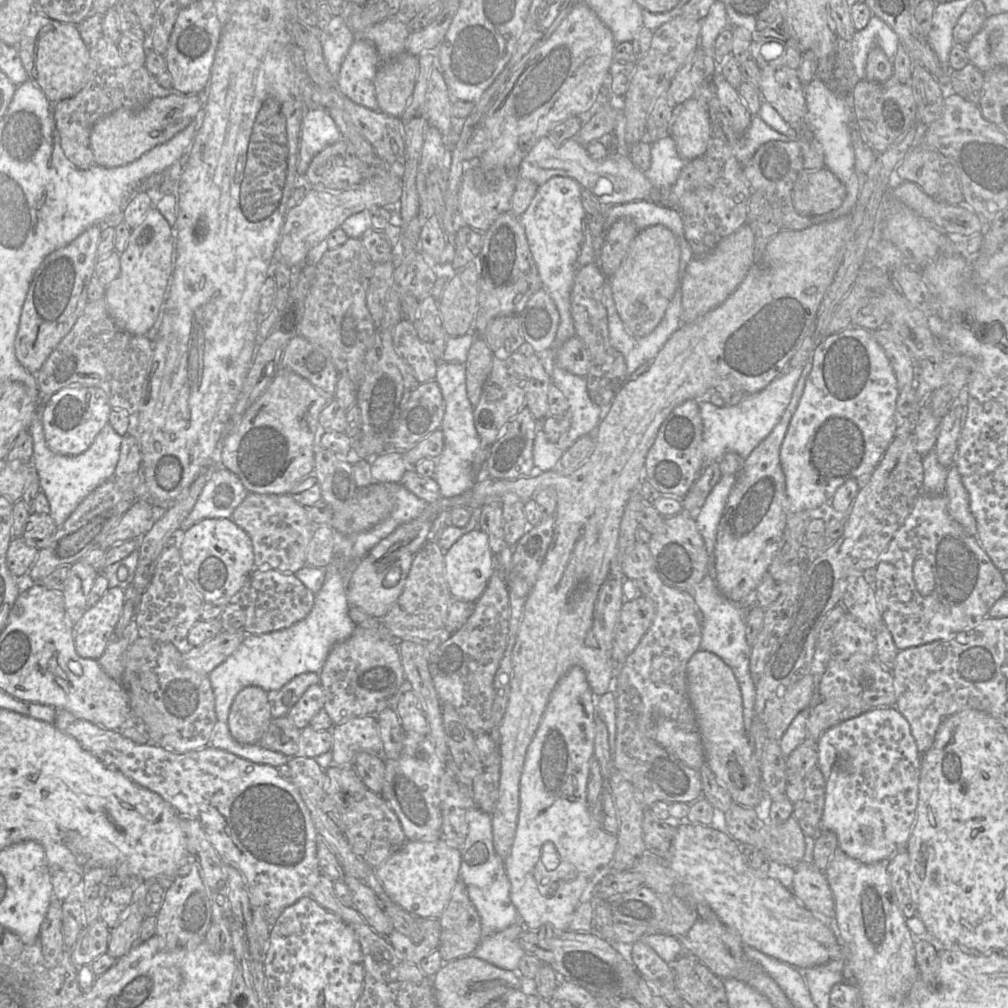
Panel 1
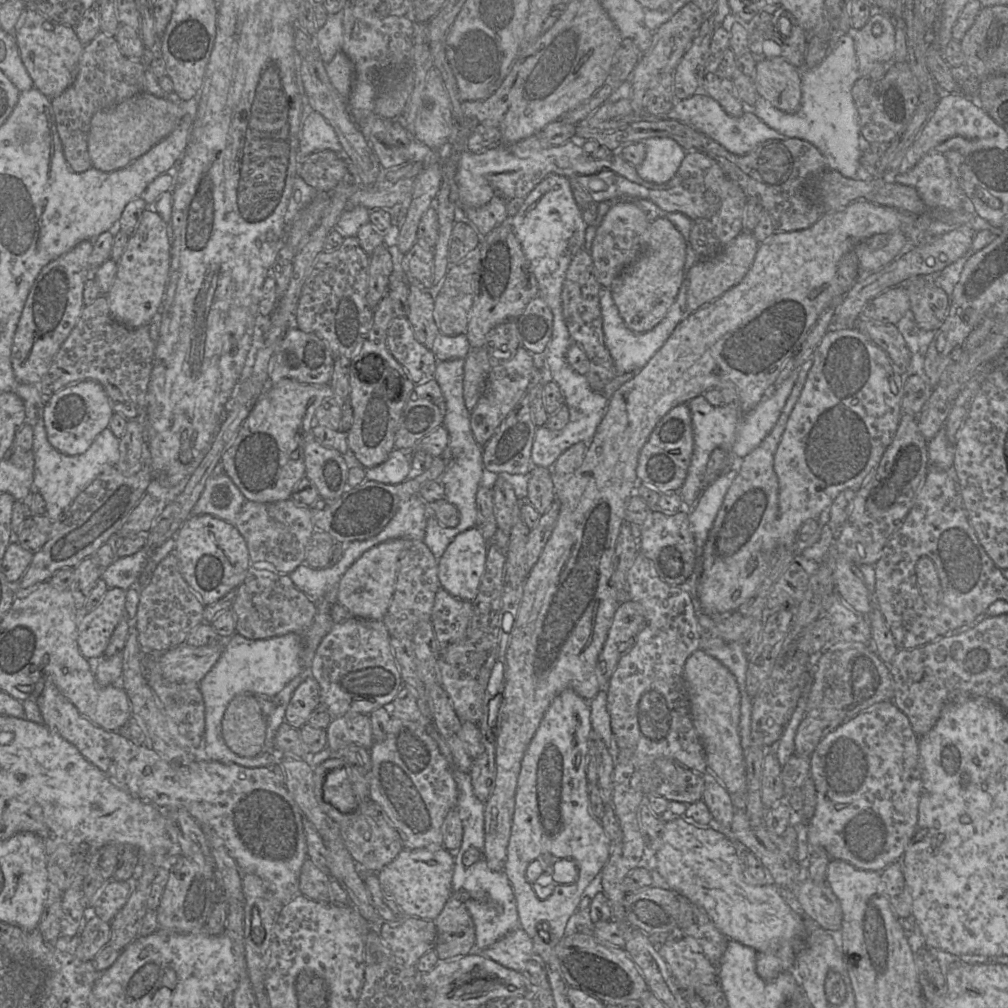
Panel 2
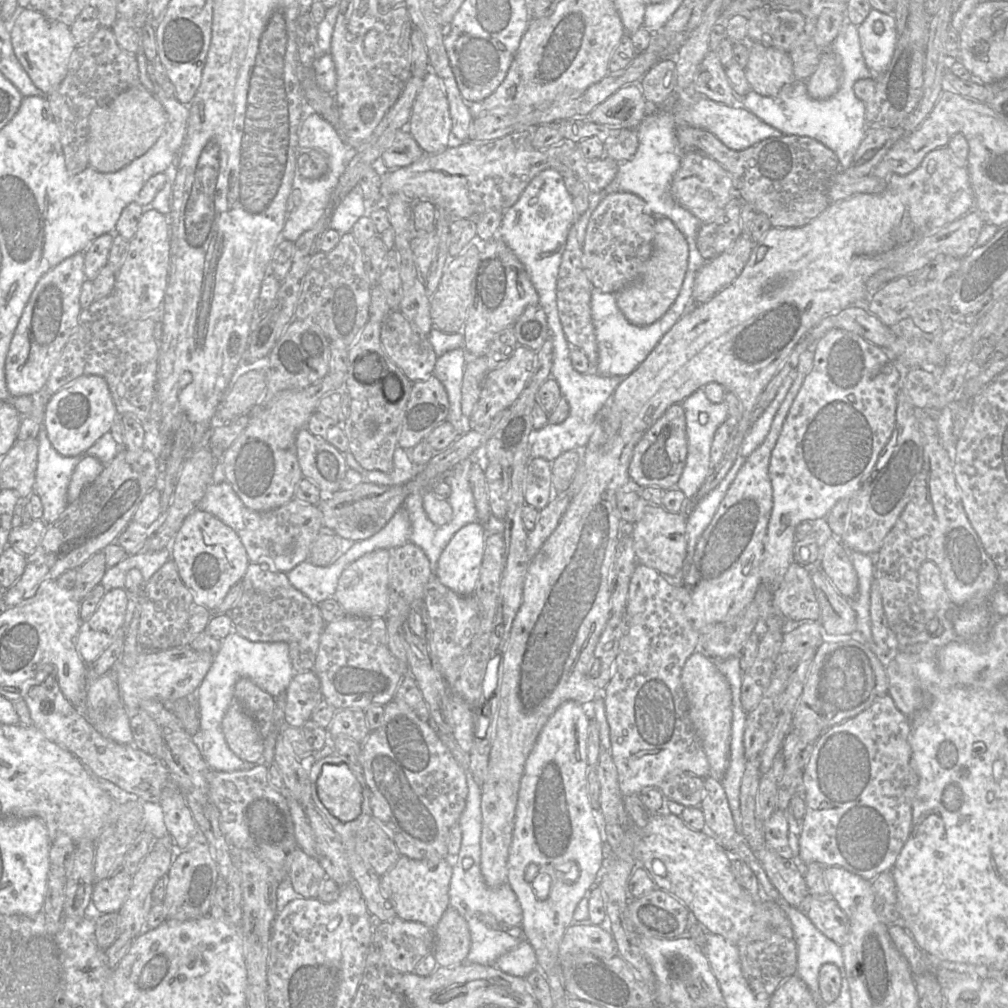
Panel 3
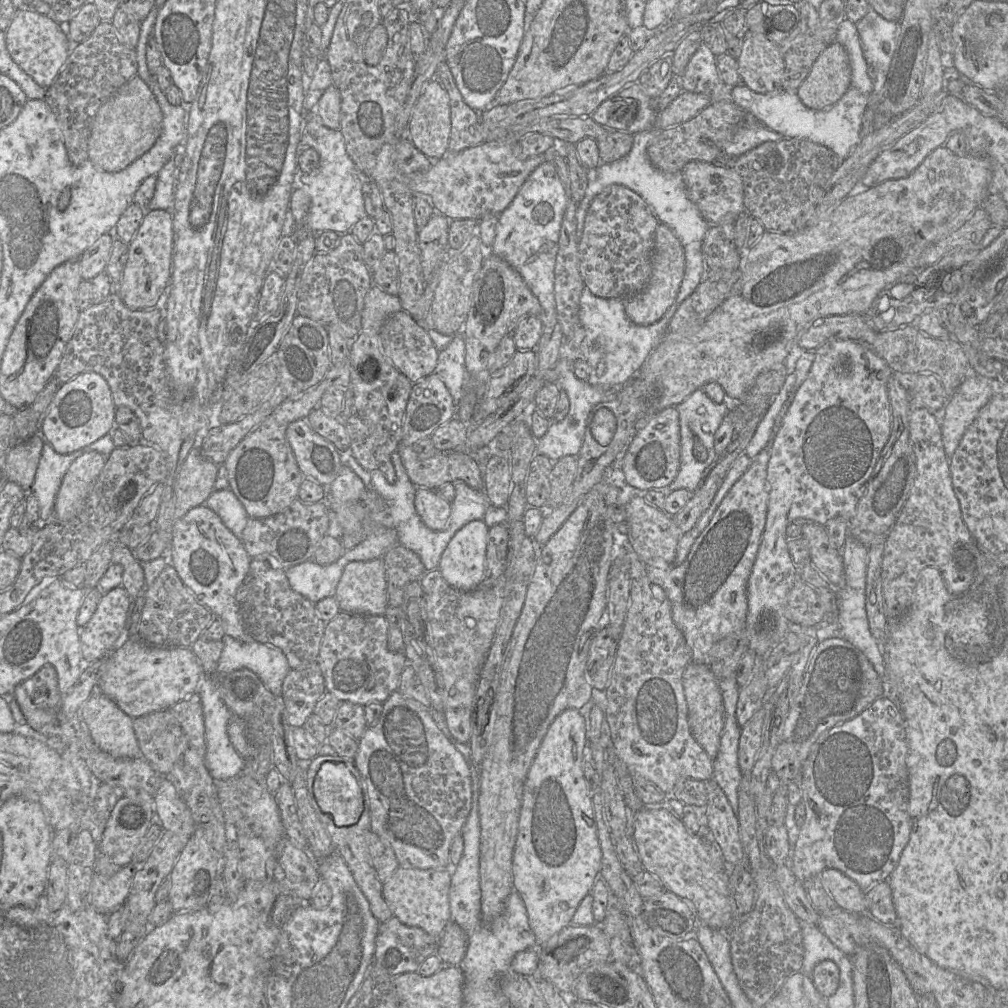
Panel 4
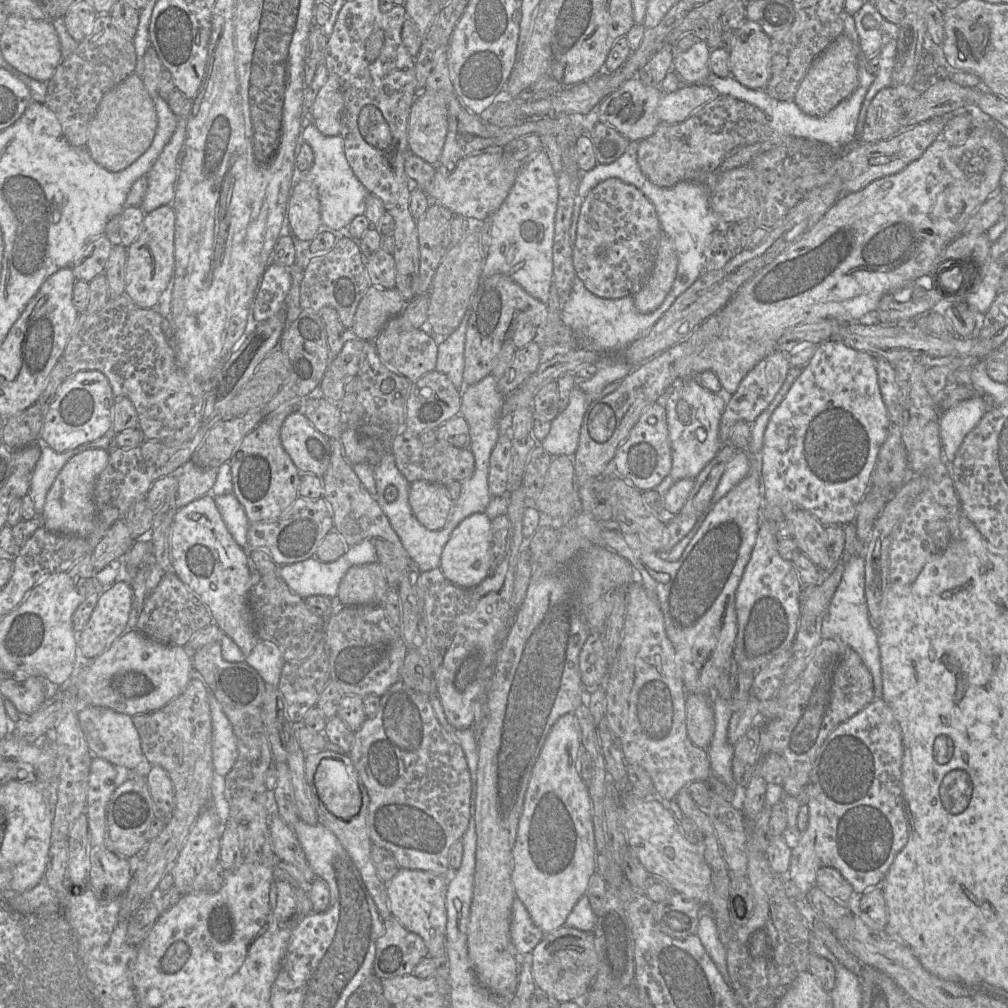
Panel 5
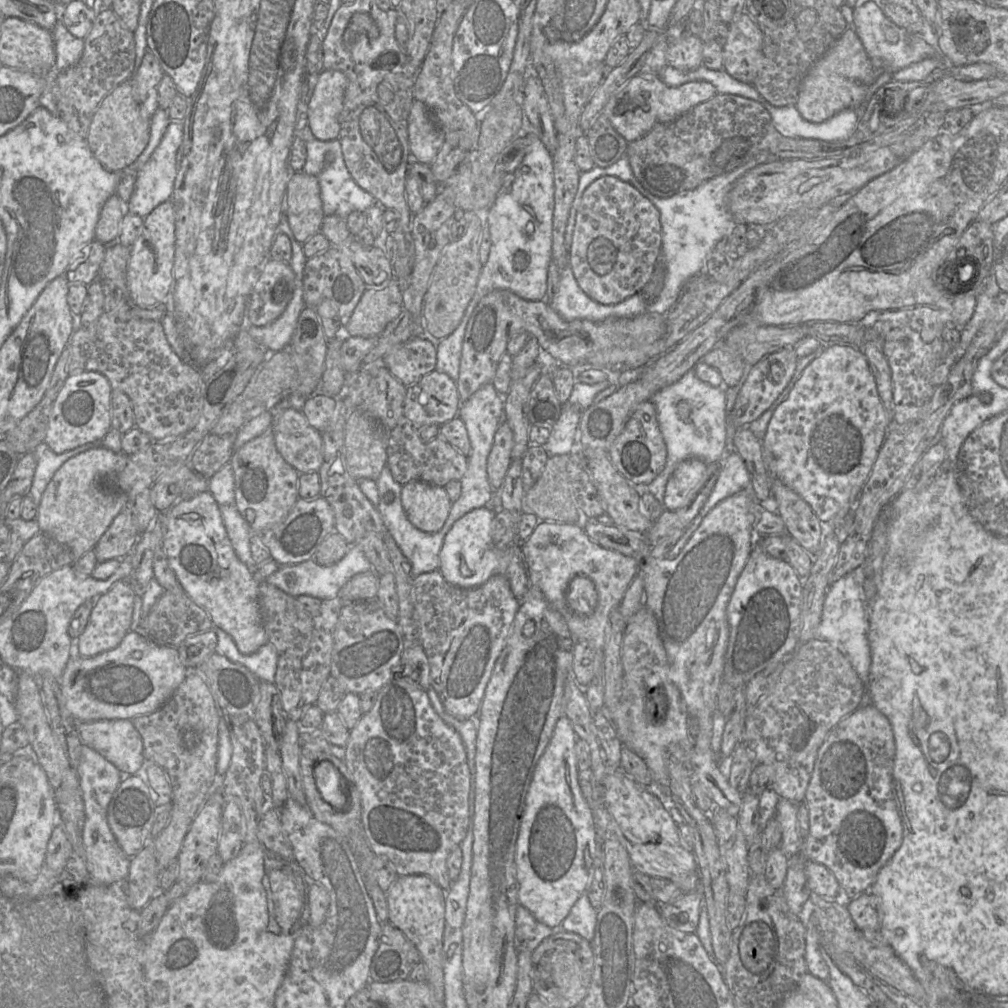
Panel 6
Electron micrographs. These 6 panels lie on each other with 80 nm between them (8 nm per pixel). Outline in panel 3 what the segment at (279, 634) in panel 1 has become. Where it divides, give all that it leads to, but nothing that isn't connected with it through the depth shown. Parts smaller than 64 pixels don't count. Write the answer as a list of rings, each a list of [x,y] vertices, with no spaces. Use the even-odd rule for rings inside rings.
[[[235,631],[221,641],[221,648],[195,694],[200,719],[198,745],[211,770],[233,772],[248,770],[258,764],[249,763],[239,758],[229,748],[224,737],[222,720],[230,705],[235,701],[236,682],[243,677],[249,678],[276,699],[284,695],[294,674],[289,656],[289,646],[285,642],[252,642]]]

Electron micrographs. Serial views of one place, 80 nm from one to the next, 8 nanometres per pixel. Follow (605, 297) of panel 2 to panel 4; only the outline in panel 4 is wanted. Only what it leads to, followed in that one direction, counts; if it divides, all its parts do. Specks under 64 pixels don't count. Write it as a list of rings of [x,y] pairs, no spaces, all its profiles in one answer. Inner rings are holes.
[[[584,287],[579,303],[579,319],[585,330],[585,338],[577,352],[591,367],[591,373],[586,381],[596,387],[628,383],[666,336],[670,319],[679,305],[680,303],[674,301],[662,318],[653,324],[637,325],[627,317],[624,299],[597,297]]]

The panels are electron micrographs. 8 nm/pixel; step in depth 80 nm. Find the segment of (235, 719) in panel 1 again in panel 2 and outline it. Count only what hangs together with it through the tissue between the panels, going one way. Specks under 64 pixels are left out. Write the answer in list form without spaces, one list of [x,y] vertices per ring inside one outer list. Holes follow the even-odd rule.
[[[237,695],[222,719],[222,735],[228,748],[241,757],[253,758],[265,750],[267,719],[256,696]]]

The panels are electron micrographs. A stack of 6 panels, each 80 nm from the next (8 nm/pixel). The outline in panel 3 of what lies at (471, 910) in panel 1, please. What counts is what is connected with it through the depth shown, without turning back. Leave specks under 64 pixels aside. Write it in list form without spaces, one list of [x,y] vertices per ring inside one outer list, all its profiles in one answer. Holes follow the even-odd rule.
[[[448,907],[435,930],[433,954],[438,966],[457,966],[466,961],[471,936],[466,920],[457,910]]]

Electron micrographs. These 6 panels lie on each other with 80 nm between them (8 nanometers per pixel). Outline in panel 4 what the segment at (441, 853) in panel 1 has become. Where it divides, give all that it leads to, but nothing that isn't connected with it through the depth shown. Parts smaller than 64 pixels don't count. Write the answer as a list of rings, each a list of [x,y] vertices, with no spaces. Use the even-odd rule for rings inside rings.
[[[399,865],[383,883],[383,896],[393,916],[410,927],[419,927],[438,939],[451,921],[449,909],[450,872],[447,870],[418,869]]]

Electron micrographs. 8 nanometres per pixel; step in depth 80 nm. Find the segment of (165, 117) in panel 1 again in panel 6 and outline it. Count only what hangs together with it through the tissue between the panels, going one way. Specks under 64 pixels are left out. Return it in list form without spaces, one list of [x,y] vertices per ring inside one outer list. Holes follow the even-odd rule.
[[[131,79],[110,92],[96,110],[85,138],[90,150],[110,172],[121,172],[136,161],[150,138],[150,119],[135,100]]]

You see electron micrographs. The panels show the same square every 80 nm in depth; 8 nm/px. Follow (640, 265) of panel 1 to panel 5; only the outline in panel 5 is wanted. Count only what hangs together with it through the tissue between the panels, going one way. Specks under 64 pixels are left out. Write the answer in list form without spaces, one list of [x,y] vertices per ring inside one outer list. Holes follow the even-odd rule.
[[[662,233],[651,275],[645,286],[632,296],[638,312],[648,314],[662,304],[675,280],[677,266],[678,257],[673,242]]]

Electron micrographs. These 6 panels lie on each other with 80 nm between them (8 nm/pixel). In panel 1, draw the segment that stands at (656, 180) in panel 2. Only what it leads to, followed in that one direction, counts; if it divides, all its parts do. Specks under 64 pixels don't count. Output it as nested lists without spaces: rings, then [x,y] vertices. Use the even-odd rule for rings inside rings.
[[[671,136],[662,137],[651,143],[651,165],[645,177],[656,190],[669,190],[677,180],[684,164]]]

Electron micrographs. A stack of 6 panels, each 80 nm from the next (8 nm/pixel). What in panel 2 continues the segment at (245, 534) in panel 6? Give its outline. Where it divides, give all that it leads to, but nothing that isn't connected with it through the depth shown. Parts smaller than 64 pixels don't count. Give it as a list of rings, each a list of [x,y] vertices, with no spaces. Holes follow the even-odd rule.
[[[224,473],[212,474],[194,505],[191,516],[208,514],[235,525],[246,498]]]

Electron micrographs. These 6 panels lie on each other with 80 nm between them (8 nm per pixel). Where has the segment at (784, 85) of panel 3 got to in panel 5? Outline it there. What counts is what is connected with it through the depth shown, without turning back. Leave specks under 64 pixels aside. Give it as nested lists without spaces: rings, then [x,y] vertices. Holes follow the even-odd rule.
[[[746,19],[734,30],[734,42],[729,50],[730,76],[747,88],[764,90],[770,68],[770,37],[757,22]]]

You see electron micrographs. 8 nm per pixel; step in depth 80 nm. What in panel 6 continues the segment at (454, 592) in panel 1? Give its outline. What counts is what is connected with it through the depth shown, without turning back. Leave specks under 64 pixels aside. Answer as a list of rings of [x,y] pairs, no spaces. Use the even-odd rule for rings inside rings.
[[[481,507],[459,518],[445,535],[439,553],[439,571],[449,584],[461,589],[476,588],[493,575],[504,575],[509,581],[513,595],[521,601],[530,585],[521,552],[521,543],[515,542],[505,550],[497,550],[492,541],[494,516],[493,510]]]

